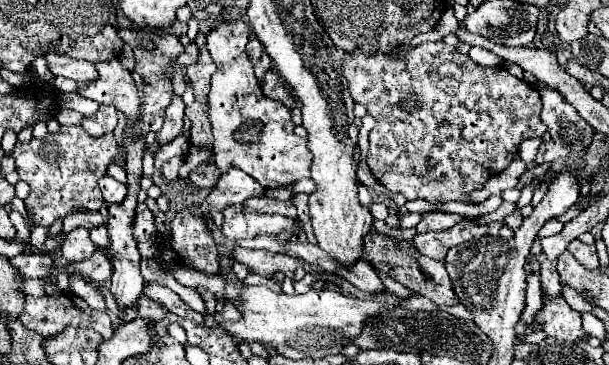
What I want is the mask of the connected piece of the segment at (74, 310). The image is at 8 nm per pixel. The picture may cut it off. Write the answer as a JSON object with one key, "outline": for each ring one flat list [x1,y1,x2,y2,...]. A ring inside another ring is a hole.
{"outline":[[70,293,62,294,60,298,53,298,51,296,43,296,35,298,33,296,27,296,25,307,19,317,19,320,36,330,38,334,42,334,44,338,50,338,50,336,56,336,58,332,62,332,66,326,78,326,78,328,94,328,98,334,102,334,104,338,110,338,114,328,112,328,112,320,106,312,96,312,92,310,90,306,82,298]]}

